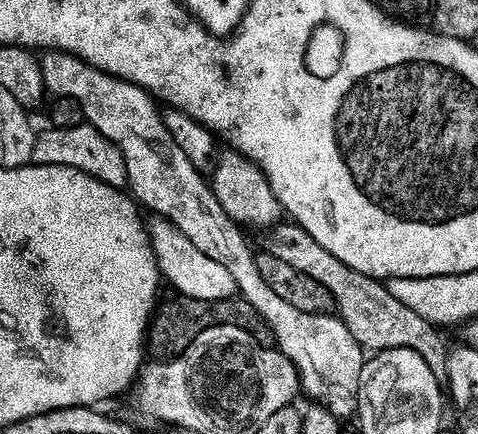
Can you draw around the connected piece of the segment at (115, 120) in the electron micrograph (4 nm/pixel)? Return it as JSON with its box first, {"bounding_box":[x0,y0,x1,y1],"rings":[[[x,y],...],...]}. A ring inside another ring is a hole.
{"bounding_box":[40,51,367,417],"rings":[[[54,51],[52,54],[42,55],[40,61],[46,89],[57,98],[67,96],[77,99],[79,105],[82,106],[84,119],[122,152],[122,158],[126,162],[127,188],[138,205],[145,210],[150,208],[150,213],[170,220],[195,246],[203,250],[208,258],[213,258],[222,266],[227,266],[237,282],[240,295],[252,306],[258,316],[268,322],[272,339],[274,341],[277,339],[276,347],[296,366],[300,391],[304,394],[306,392],[310,401],[326,405],[335,417],[352,417],[357,410],[359,376],[367,359],[366,353],[359,346],[359,342],[351,338],[351,330],[347,330],[347,326],[336,315],[311,314],[297,310],[275,292],[268,279],[265,281],[261,277],[261,272],[257,269],[256,262],[253,261],[253,252],[249,249],[248,242],[245,241],[243,234],[245,232],[219,204],[219,198],[210,188],[210,181],[206,177],[205,180],[201,177],[204,175],[191,163],[187,154],[183,154],[179,142],[175,142],[175,138],[167,130],[158,101],[139,85],[99,70],[88,64],[86,60],[73,55],[72,52]]]}

